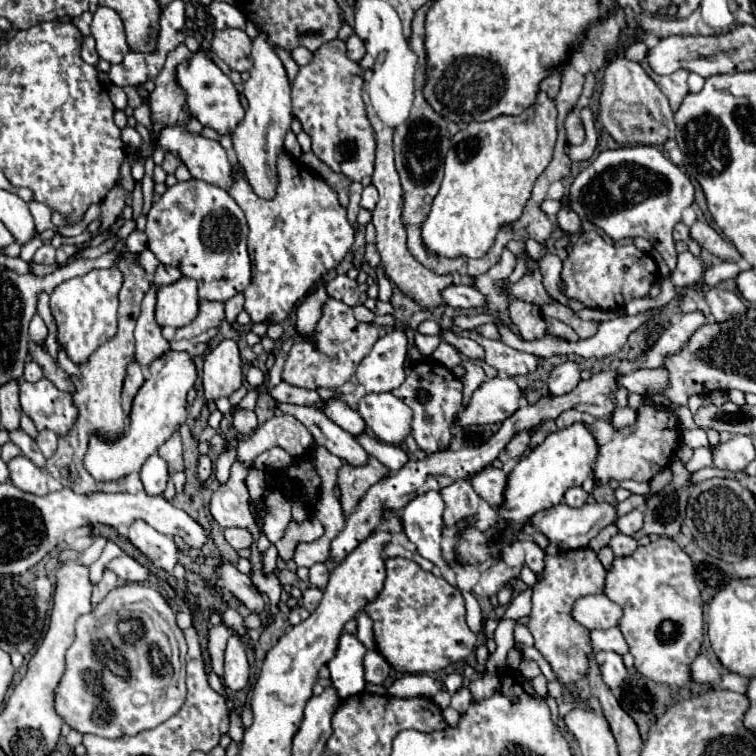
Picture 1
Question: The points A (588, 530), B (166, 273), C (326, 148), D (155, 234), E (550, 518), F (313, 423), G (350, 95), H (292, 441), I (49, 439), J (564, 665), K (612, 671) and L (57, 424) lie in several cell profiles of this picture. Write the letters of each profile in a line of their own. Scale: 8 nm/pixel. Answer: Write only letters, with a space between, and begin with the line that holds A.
A E
B
C G
D
F
H
I
J
K
L

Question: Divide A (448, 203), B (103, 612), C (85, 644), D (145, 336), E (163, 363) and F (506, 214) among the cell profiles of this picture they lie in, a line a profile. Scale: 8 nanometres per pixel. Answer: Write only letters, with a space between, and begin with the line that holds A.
A F
B C
D
E

